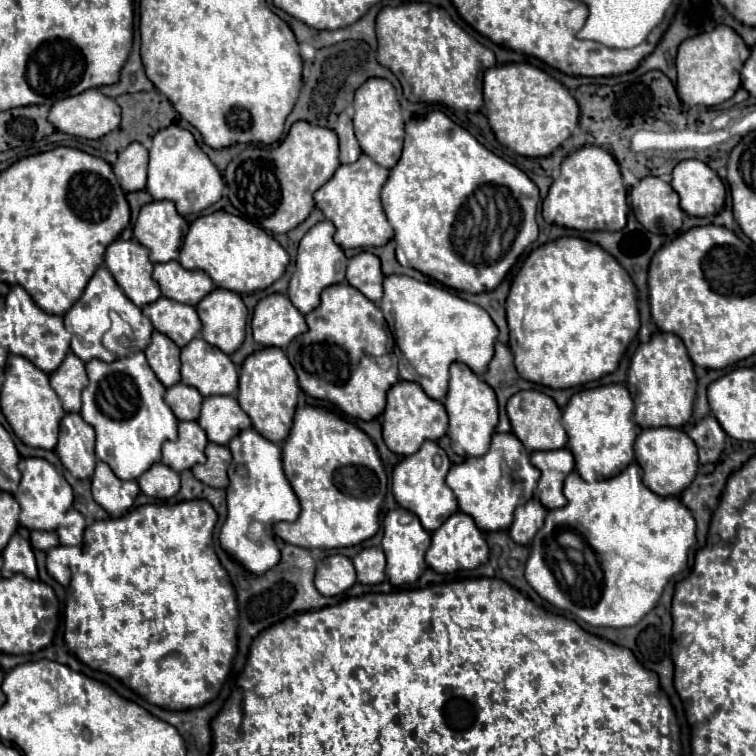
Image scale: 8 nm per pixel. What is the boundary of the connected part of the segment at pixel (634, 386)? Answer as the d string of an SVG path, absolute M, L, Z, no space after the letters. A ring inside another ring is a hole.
M656 333L648 343L640 345L630 361L626 387L636 405L634 419L642 429L682 427L690 419L696 399L694 365L682 345L682 339L674 333Z

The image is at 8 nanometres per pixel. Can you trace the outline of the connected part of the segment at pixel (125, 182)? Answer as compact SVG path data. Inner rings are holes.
M132 143L118 155L114 173L126 193L146 189L146 167L148 167L148 149L142 143Z

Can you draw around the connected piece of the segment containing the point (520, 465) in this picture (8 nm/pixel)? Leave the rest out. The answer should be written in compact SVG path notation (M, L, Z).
M496 433L492 437L490 451L482 459L472 457L450 467L446 475L446 485L456 495L460 511L470 515L478 529L508 531L512 525L514 509L532 499L538 477L540 473L532 467L530 453L514 437L514 433Z

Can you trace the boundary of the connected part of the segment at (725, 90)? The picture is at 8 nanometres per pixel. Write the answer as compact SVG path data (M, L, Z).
M718 25L710 33L702 33L682 41L676 55L676 69L678 69L676 89L682 103L690 107L694 105L716 107L728 101L740 87L740 71L748 57L750 49L742 41L742 37L726 25Z

